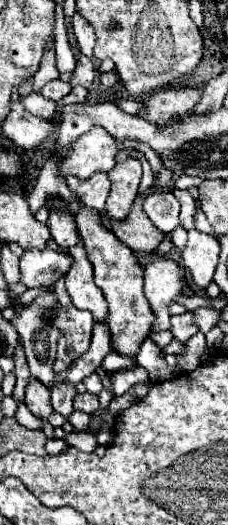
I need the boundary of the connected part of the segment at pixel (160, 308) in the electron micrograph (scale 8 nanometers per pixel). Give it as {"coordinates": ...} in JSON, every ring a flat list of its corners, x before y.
{"coordinates":[[157,257,145,267,145,297,155,313,153,331,169,331,169,305,183,293,185,271,169,257]]}

